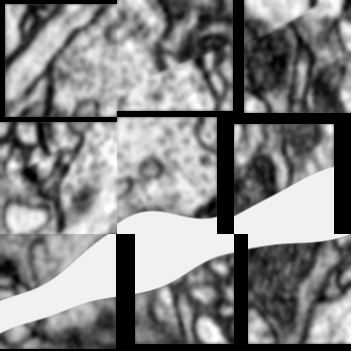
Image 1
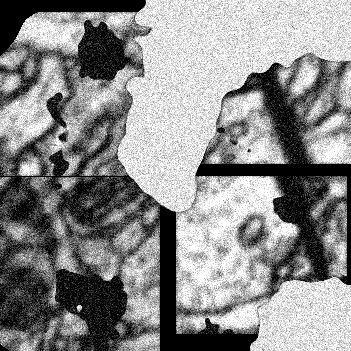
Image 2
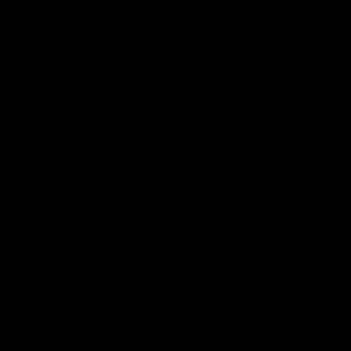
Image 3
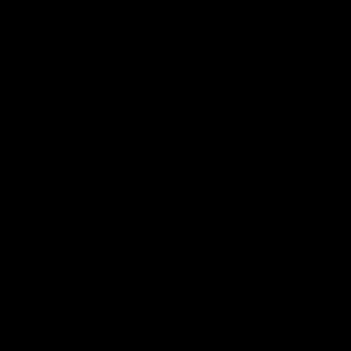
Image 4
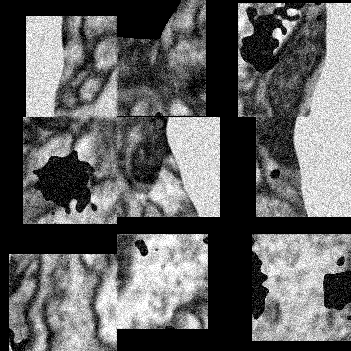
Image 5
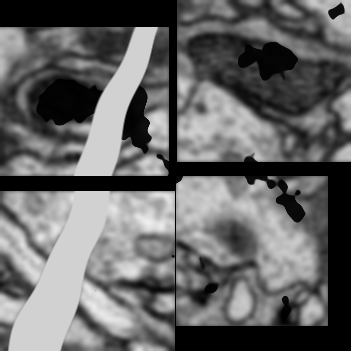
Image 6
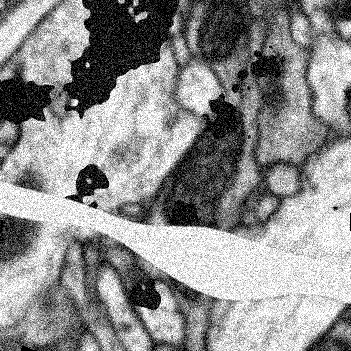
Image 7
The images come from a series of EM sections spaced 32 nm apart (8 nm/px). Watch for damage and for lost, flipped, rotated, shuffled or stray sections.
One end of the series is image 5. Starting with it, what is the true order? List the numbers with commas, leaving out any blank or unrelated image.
5, 2, 7, 6, 1

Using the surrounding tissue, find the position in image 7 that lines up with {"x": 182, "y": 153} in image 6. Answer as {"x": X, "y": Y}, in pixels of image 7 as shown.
{"x": 133, "y": 92}

